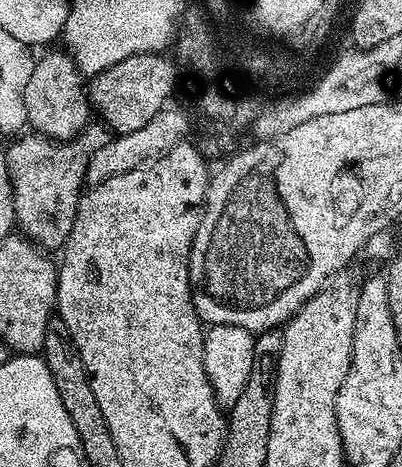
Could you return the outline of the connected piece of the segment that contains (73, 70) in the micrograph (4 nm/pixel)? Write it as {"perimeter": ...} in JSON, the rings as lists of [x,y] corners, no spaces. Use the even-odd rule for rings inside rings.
{"perimeter":[[[49,49],[35,61],[24,93],[29,127],[49,139],[71,140],[90,122],[92,107],[87,96],[86,78],[71,53]]]}

